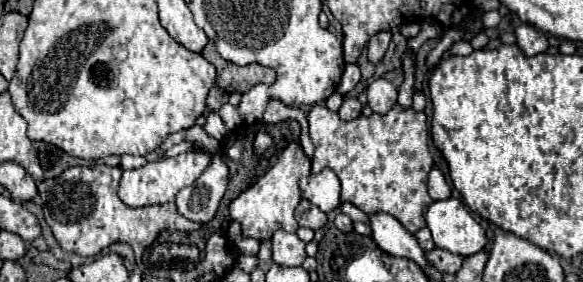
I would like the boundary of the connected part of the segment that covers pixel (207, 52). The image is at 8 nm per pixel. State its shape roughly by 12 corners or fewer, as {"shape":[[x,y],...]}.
{"shape":[[212,41],[202,57],[218,71],[216,85],[226,93],[246,93],[258,83],[272,85],[276,73],[250,63],[224,61]]}

